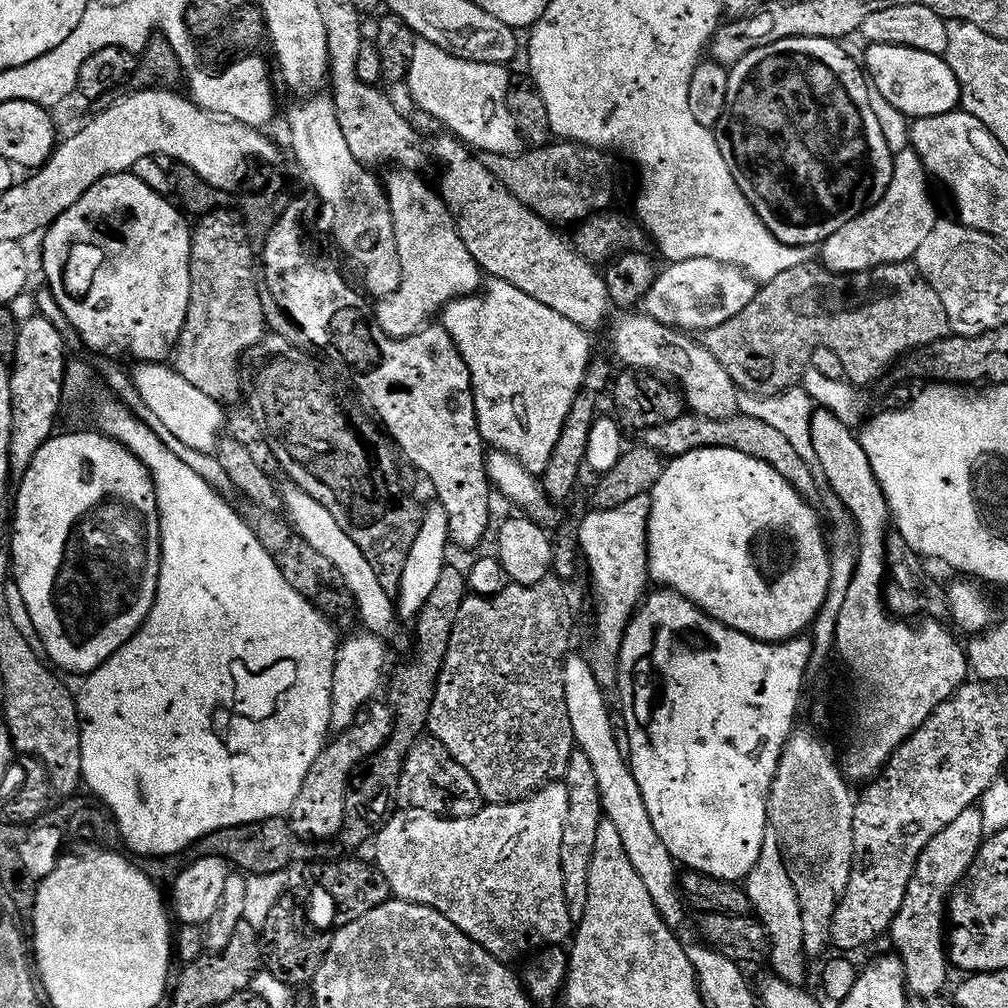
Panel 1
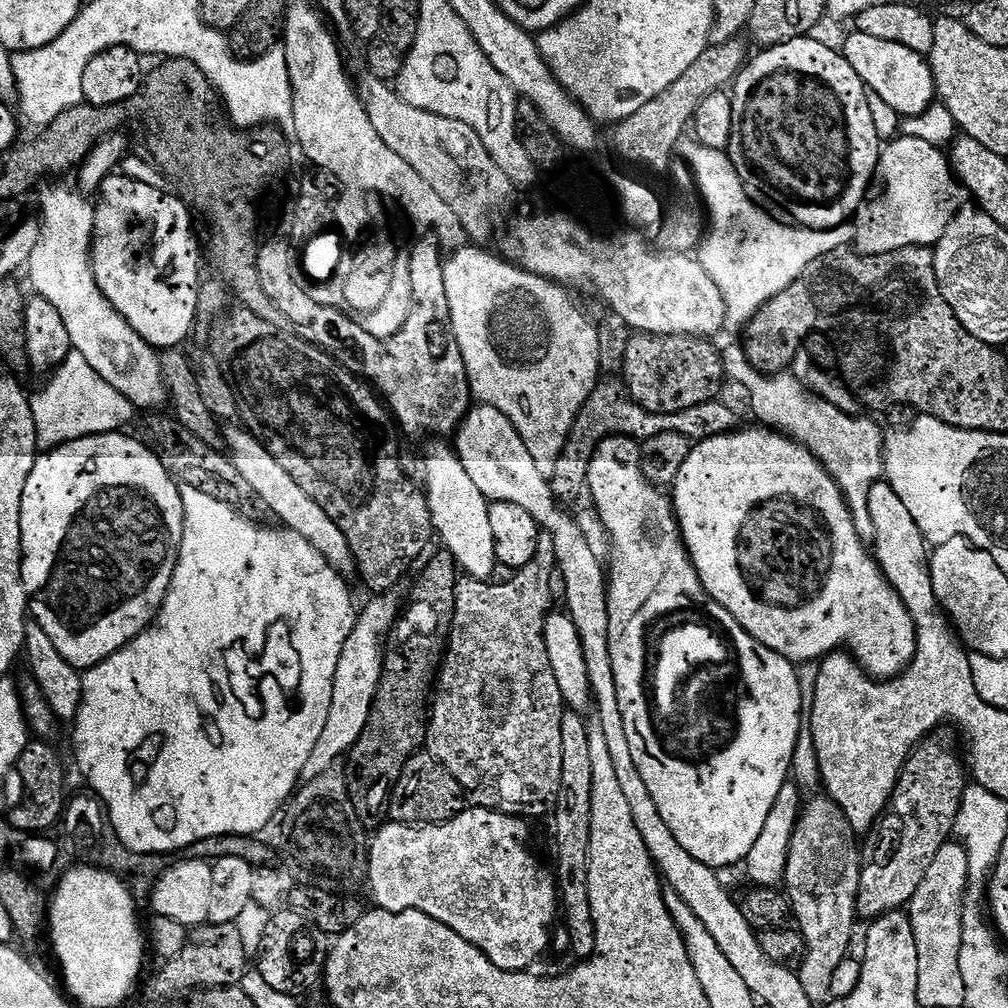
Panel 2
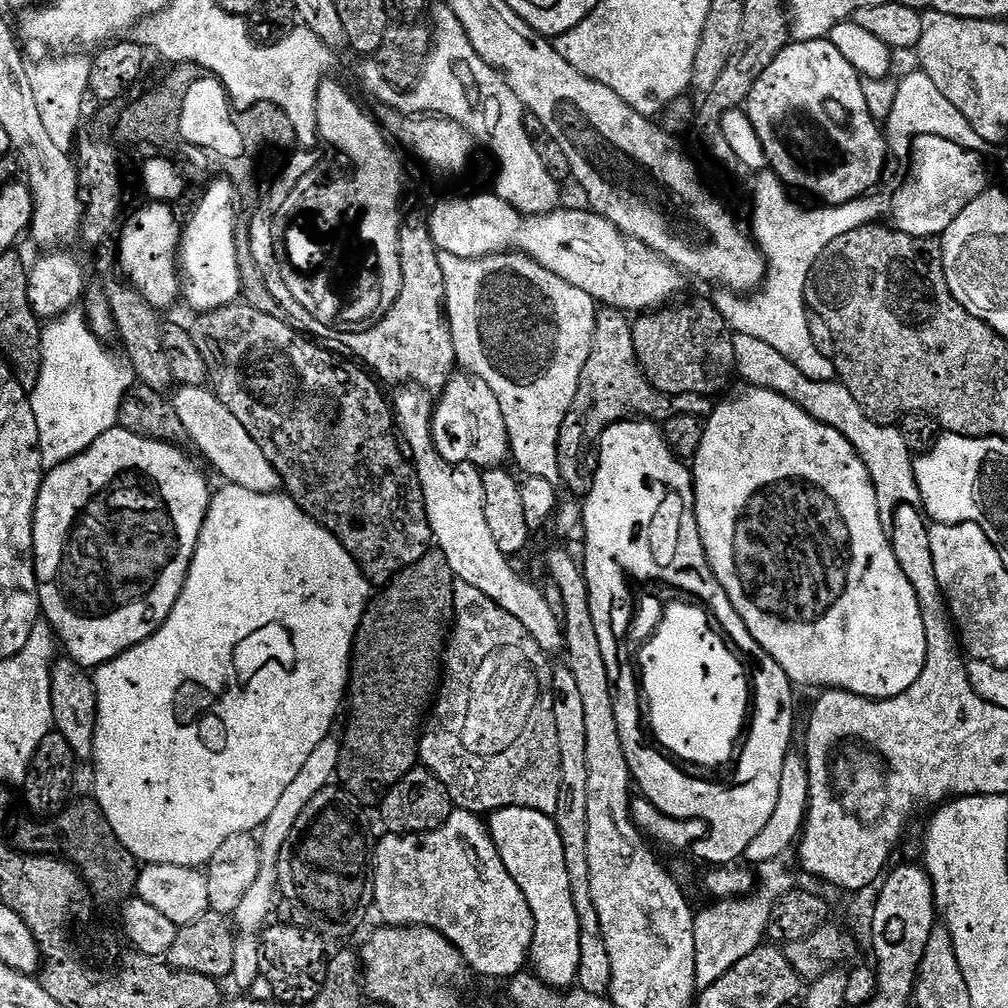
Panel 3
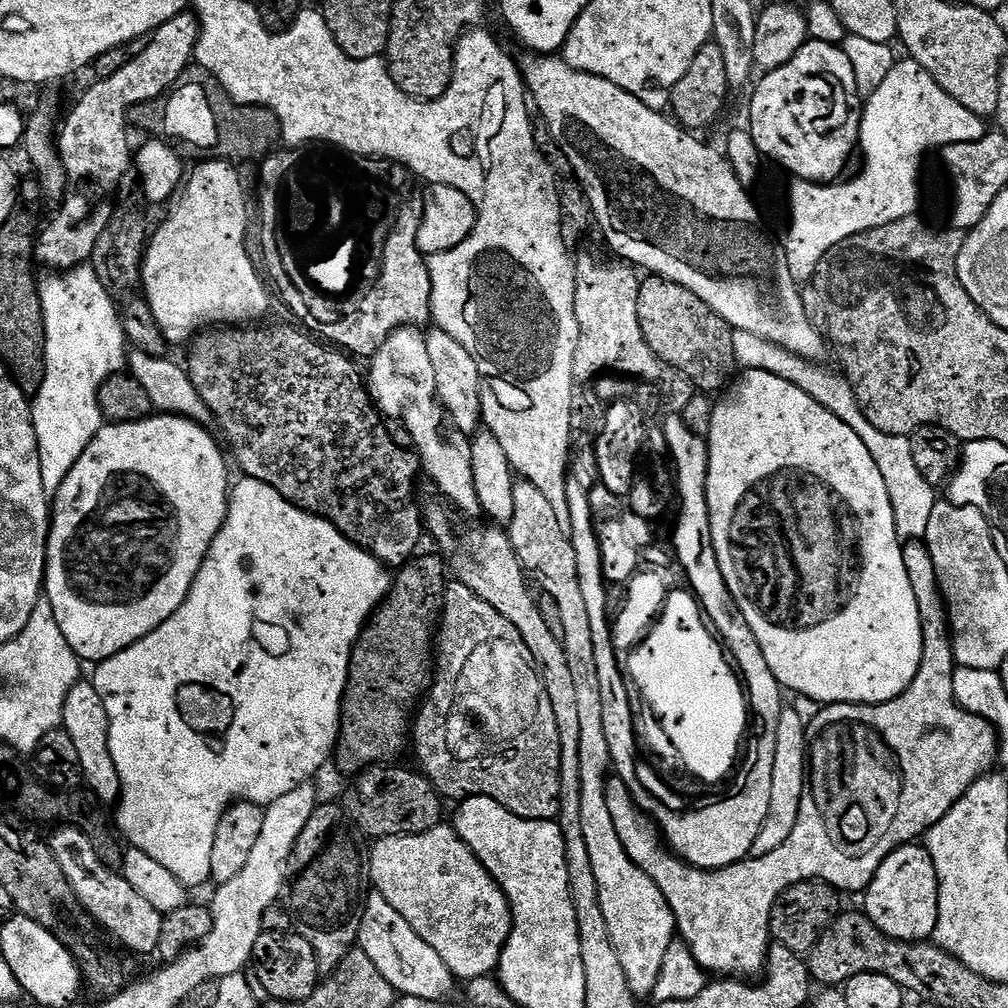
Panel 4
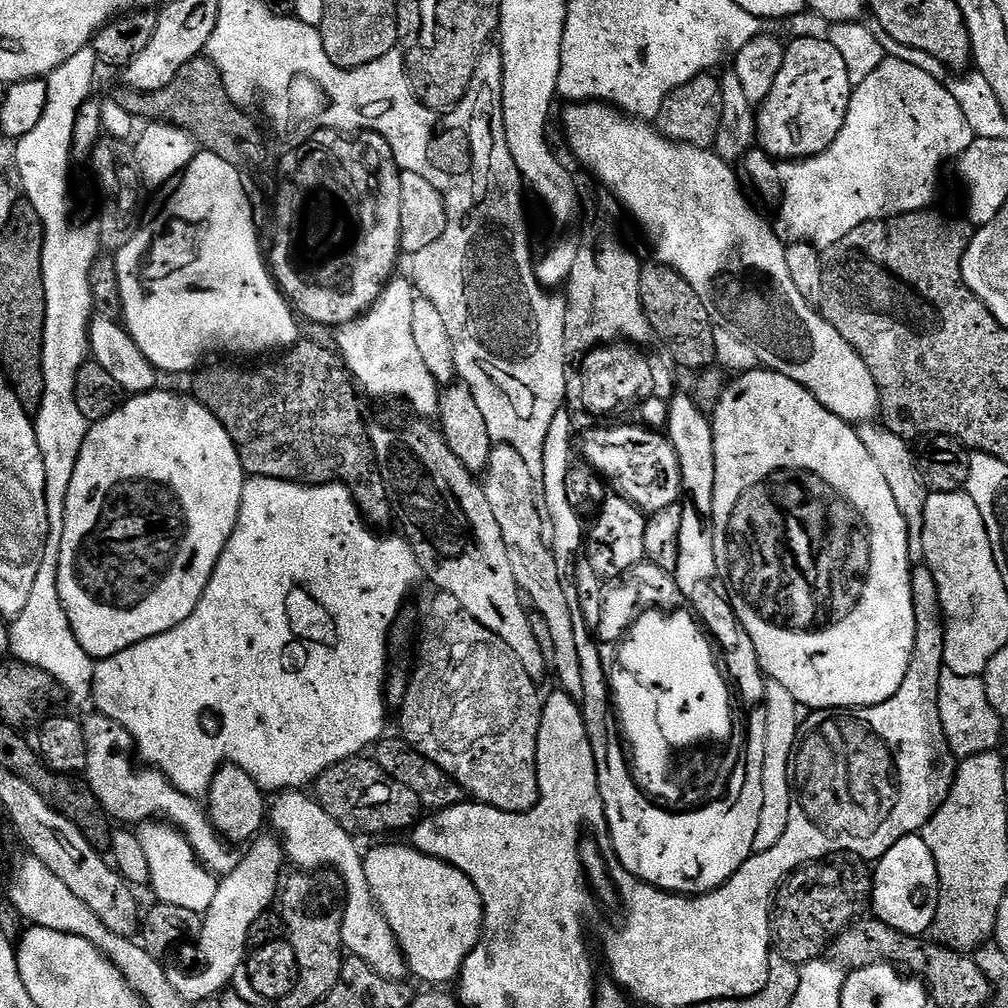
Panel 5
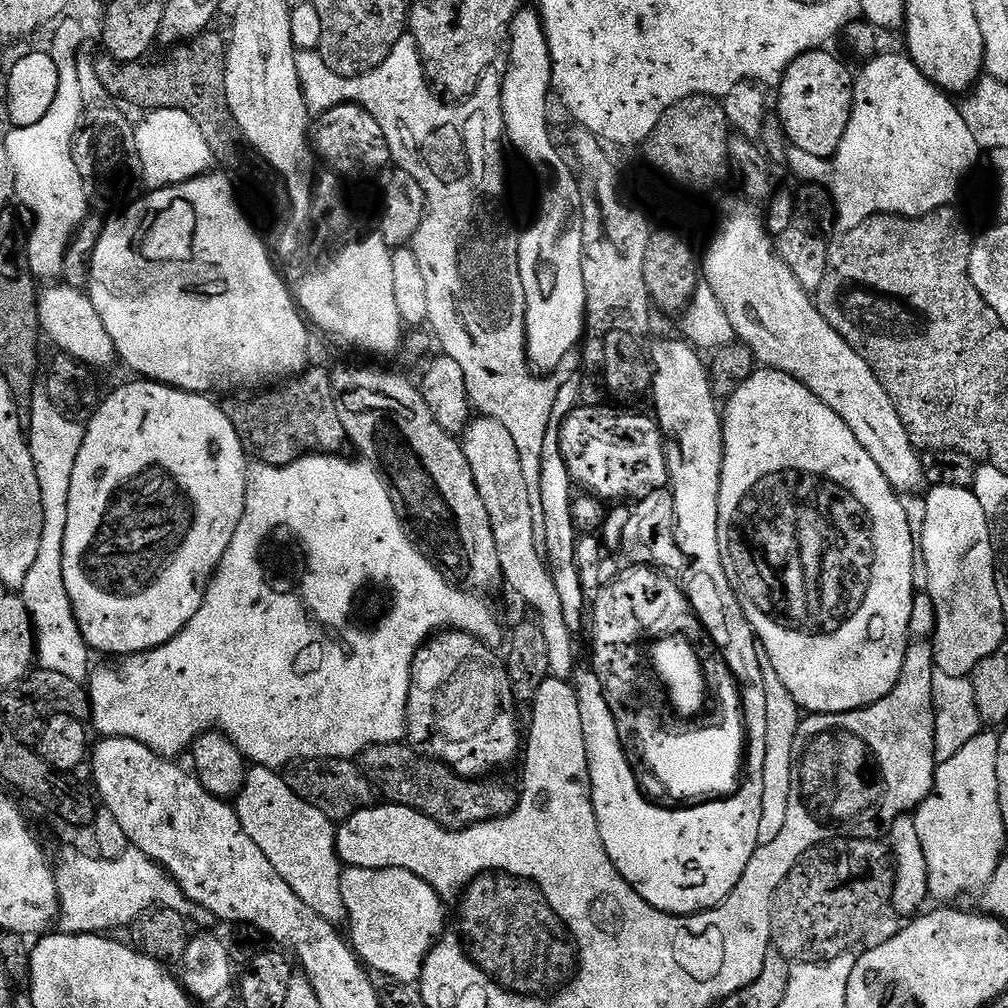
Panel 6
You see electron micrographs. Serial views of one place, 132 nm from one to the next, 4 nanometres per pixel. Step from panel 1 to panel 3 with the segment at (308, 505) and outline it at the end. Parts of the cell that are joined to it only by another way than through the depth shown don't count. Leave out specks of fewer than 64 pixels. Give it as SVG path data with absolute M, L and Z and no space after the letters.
M196 385L180 386L171 397L174 410L178 410L178 418L186 426L191 443L196 443L201 454L217 468L229 484L237 484L246 490L255 492L280 492L282 481L276 467L262 454L262 446L250 438L246 426L226 410L224 403L216 396L211 387Z

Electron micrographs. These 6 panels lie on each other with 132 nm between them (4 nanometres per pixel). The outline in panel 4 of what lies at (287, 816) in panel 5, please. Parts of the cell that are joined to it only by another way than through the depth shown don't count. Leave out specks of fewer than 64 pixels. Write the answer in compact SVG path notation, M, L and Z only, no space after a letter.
M375 890L369 891L368 901L364 903L358 946L366 958L374 962L378 974L382 974L400 996L447 1001L448 995L458 987L458 981L446 962L438 958L438 950L423 940L414 926L410 926L410 922L406 922L406 918L402 918L402 914L398 914L398 910L394 910L394 906Z

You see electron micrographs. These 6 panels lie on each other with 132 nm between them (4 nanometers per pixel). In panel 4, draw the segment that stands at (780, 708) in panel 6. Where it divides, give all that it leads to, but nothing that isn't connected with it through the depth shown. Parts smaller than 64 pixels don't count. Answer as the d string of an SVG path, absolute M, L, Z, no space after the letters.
M781 707L778 718L778 742L774 746L774 774L770 777L770 810L766 810L766 822L762 822L762 830L758 830L758 838L754 838L752 856L765 856L773 850L778 850L786 838L794 830L794 822L798 822L798 810L802 806L802 794L808 778L808 730L805 717L800 717L796 708Z

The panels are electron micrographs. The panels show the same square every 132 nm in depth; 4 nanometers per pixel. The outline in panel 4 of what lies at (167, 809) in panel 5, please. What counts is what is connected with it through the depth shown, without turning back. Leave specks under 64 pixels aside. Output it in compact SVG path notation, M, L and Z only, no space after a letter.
M78 682L70 690L70 694L66 694L62 726L66 734L70 734L70 739L78 750L87 791L92 792L101 805L115 805L120 798L120 779L108 745L108 715L106 706L102 706L98 690L91 682Z

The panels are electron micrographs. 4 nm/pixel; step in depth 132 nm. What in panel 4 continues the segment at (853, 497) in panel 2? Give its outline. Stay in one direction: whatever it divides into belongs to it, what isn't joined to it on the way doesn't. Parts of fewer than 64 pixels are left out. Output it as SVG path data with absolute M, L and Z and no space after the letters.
M735 330L734 354L737 365L744 370L766 370L766 374L778 374L778 378L786 378L786 382L794 382L798 390L810 394L818 406L826 406L834 418L842 418L862 442L866 442L866 450L870 450L870 458L878 462L878 470L882 470L882 478L886 481L886 490L890 490L890 506L894 506L894 518L896 529L901 541L923 540L926 534L926 525L930 522L930 513L934 511L938 499L937 489L922 478L918 471L918 465L914 463L914 457L910 455L909 437L894 437L872 426L862 407L855 398L854 390L850 382L839 371L831 372L823 368L823 363L815 360L807 360L774 342L766 342L766 338L758 338L758 334L750 334L747 330Z

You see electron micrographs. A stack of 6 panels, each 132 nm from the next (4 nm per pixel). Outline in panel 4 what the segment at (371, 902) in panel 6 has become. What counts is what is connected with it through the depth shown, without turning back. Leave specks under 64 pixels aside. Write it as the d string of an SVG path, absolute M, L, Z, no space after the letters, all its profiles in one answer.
M441 822L422 834L414 834L413 836L381 836L373 844L376 845L373 848L371 845L370 848L368 871L375 891L380 892L382 898L386 898L386 902L390 902L390 906L394 906L394 910L398 910L398 914L402 914L402 918L406 918L406 922L410 922L410 926L414 926L414 930L423 940L430 942L430 946L434 946L434 950L438 950L438 958L442 958L442 962L446 962L446 966L452 971L452 975L456 977L457 981L467 982L476 980L479 976L495 973L500 962L502 950L510 938L512 908L508 904L506 894L498 886L498 882L494 882L494 878L486 870L486 866L482 866L482 862L478 862L478 858L470 850L470 846L466 846L466 842L462 842L462 838L456 832L455 827L451 823Z

